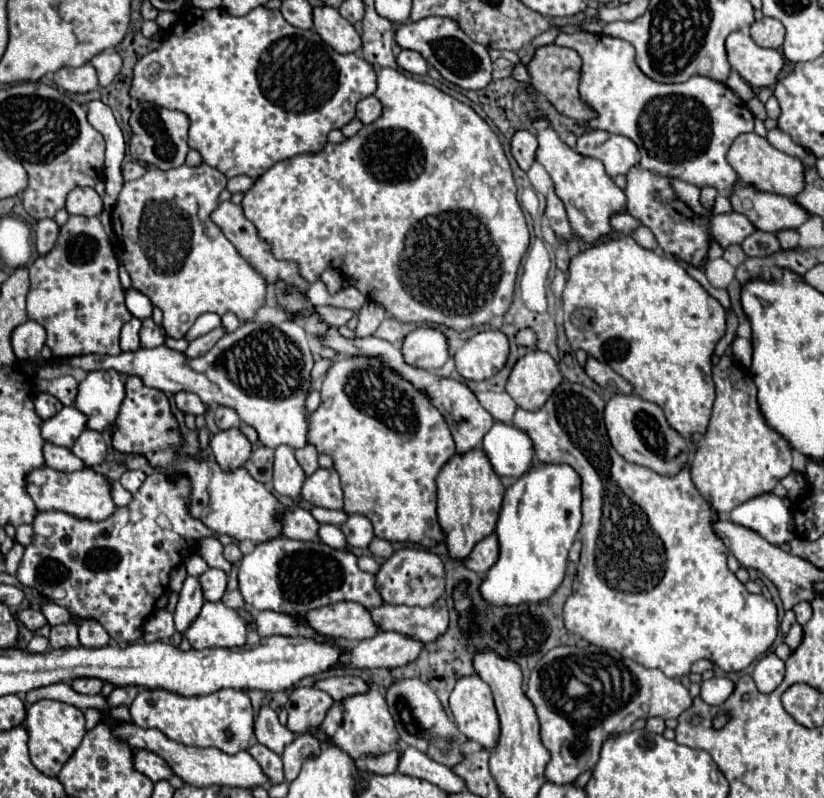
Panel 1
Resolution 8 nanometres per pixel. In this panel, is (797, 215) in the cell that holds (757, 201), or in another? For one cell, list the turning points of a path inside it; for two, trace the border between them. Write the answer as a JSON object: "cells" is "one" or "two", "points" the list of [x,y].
{"cells":"one","points":[[793,212]]}

